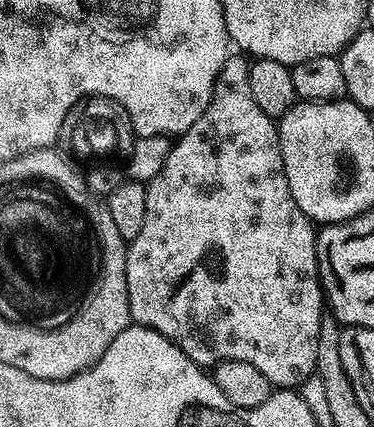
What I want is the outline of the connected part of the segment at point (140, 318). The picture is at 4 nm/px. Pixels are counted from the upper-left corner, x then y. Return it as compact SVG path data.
M242 54L227 55L224 66L220 70L220 74L214 83L212 90L212 98L208 102L208 106L204 110L204 114L200 114L200 118L196 118L196 122L192 122L192 126L188 126L188 130L183 132L181 136L173 141L168 158L164 162L162 172L156 177L149 180L146 184L146 197L148 198L148 210L144 210L144 227L140 229L140 234L136 234L134 240L129 241L126 250L126 277L128 278L128 306L130 307L130 319L135 325L143 328L151 328L156 330L164 338L171 340L185 356L194 364L203 366L213 366L215 364L223 364L224 362L248 362L251 366L256 366L256 370L260 370L260 374L264 374L264 378L268 378L268 382L278 390L294 390L303 385L310 376L315 375L318 367L318 343L320 342L320 330L324 319L324 293L322 291L322 280L318 276L318 255L316 254L316 235L315 225L306 217L304 210L300 210L300 206L296 206L296 198L292 198L292 194L288 190L288 178L284 174L284 158L280 150L280 138L278 137L278 125L275 117L264 114L264 110L260 110L260 105L256 103L256 97L252 95L252 89L248 83L248 70L251 61Z

